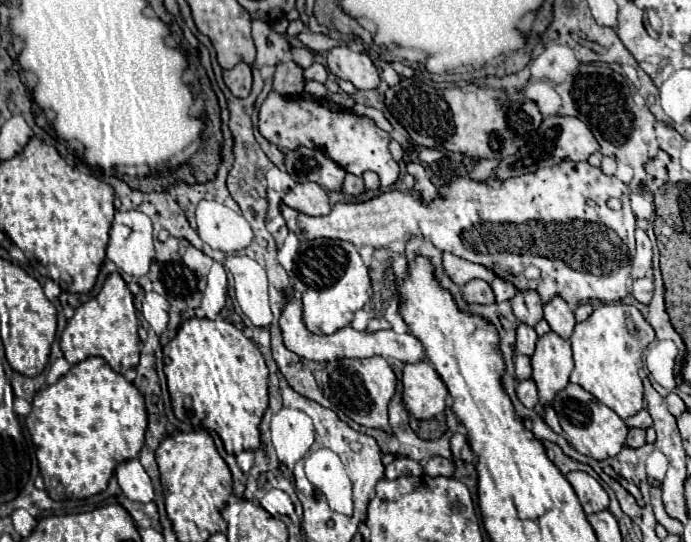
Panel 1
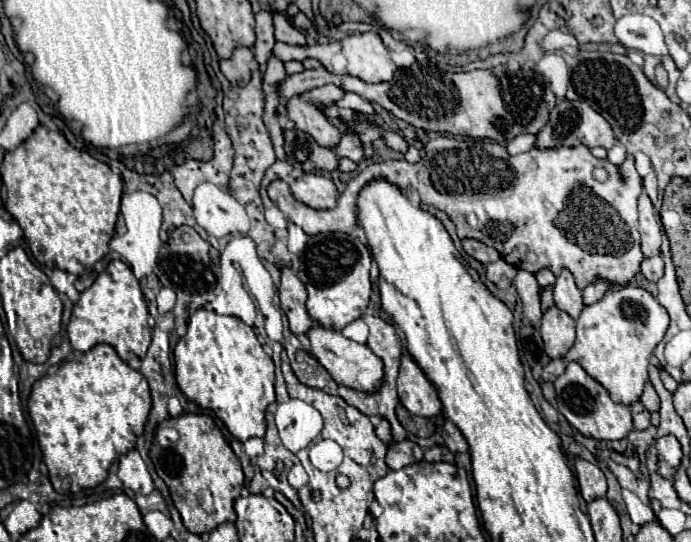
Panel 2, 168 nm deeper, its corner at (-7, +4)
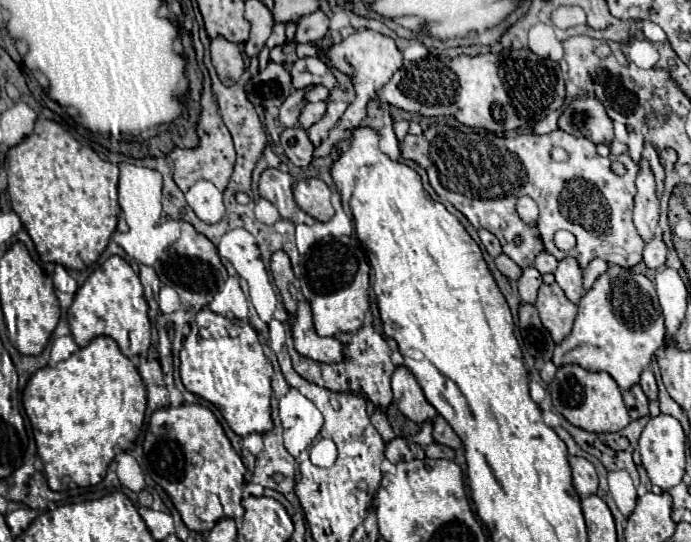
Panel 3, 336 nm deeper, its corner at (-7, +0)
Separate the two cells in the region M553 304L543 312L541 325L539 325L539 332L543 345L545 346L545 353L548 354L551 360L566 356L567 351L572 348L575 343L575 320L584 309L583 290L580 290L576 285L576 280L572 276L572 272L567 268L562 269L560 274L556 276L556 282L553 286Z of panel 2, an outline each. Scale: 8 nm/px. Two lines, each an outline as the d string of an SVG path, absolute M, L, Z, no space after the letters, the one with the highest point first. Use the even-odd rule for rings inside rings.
M567 268L562 269L560 274L556 276L553 287L553 304L556 304L558 309L568 313L572 319L577 320L585 304L583 303L583 290L577 287L572 272Z
M552 304L543 312L539 332L551 360L566 356L575 343L575 319Z

